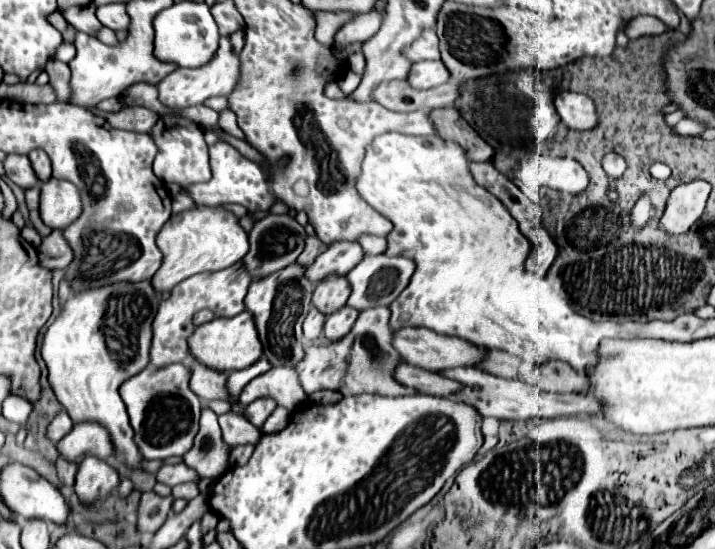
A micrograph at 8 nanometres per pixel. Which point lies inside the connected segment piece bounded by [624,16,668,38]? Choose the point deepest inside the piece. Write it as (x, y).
(641, 23)

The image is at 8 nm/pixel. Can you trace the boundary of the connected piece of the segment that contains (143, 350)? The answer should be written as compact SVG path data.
M118 282L112 286L104 286L100 290L86 290L74 294L62 308L60 318L48 328L44 344L42 344L42 358L50 370L48 380L58 398L64 406L68 416L74 424L80 422L96 422L100 426L108 426L108 434L116 454L122 454L122 462L128 468L142 468L142 454L134 442L134 430L128 422L126 406L118 394L118 388L138 372L142 372L150 362L150 342L152 342L152 320L156 316L158 302L156 290L150 282Z

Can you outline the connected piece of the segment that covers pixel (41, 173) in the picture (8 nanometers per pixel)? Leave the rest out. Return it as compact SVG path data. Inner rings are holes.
M32 150L30 152L30 162L32 162L32 170L34 170L34 174L38 176L40 182L46 182L52 176L50 158L42 150Z

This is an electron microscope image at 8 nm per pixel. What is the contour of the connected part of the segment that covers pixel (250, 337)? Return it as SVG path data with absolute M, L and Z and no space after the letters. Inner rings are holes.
M242 312L234 318L214 318L208 324L202 324L188 338L190 354L204 366L220 372L234 372L240 368L252 366L262 356L262 346L256 334L256 326L248 312Z

